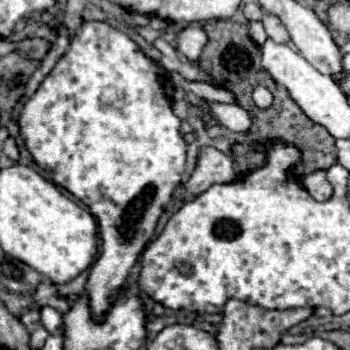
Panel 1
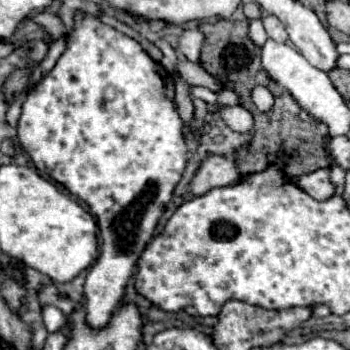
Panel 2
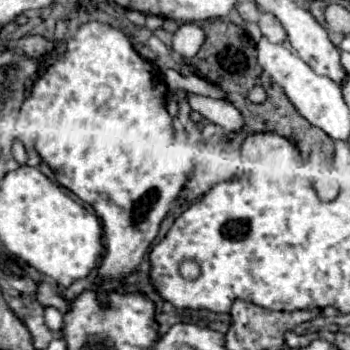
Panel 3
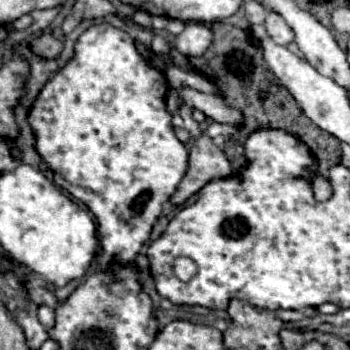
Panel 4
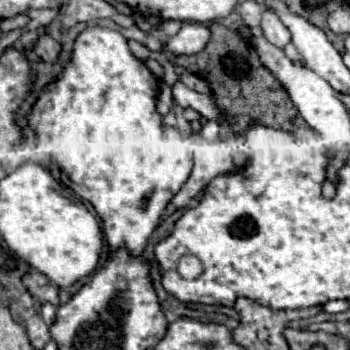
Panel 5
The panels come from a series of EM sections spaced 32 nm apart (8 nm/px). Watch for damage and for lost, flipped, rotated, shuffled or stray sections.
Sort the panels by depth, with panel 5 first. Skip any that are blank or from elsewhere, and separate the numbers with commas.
5, 4, 3, 1, 2

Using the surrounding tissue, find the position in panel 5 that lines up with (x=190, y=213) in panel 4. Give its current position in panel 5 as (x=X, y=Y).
(x=195, y=212)

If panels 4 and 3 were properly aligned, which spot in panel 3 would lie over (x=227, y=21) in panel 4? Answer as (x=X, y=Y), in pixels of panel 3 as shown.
(x=222, y=20)

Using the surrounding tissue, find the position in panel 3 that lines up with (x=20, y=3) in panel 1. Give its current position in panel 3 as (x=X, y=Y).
(x=15, y=2)

